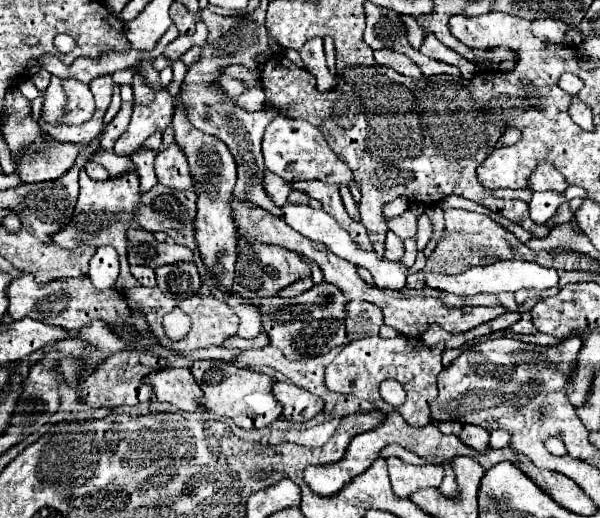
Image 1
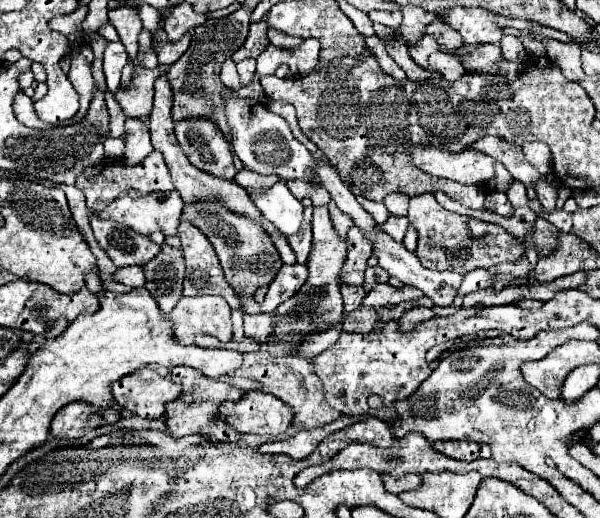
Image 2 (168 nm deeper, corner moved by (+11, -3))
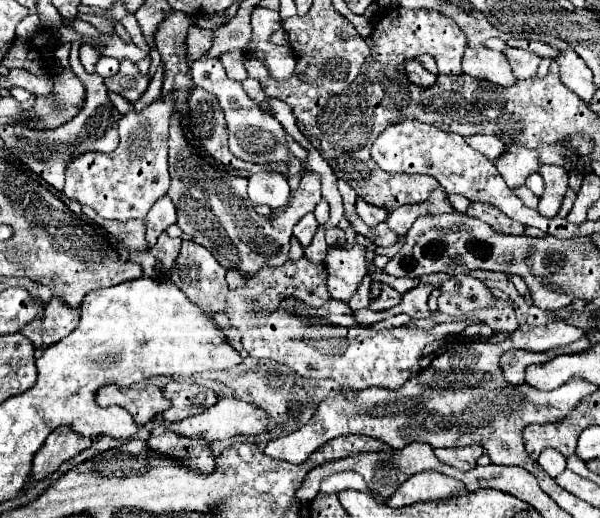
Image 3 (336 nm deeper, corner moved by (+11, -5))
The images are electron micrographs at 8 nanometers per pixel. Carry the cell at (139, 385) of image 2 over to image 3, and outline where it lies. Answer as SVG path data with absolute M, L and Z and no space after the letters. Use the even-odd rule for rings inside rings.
M107 385L97 391L97 405L109 407L119 405L127 409L137 425L149 423L153 417L161 415L165 409L171 407L171 401L167 401L155 385L129 385L129 387L117 387Z

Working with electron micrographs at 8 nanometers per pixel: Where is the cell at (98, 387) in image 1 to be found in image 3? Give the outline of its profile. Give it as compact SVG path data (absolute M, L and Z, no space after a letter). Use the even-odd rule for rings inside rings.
M59 427L57 431L53 431L53 435L47 437L47 441L37 451L37 455L33 459L33 469L31 469L31 475L29 475L29 483L45 479L53 471L57 471L59 465L73 459L81 451L89 449L95 443L95 439L97 437L79 437L71 429Z

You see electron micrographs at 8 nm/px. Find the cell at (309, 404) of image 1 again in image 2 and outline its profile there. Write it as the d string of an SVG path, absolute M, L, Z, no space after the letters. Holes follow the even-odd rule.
M247 391L237 403L221 405L219 413L239 433L277 437L293 423L293 407L265 391Z

